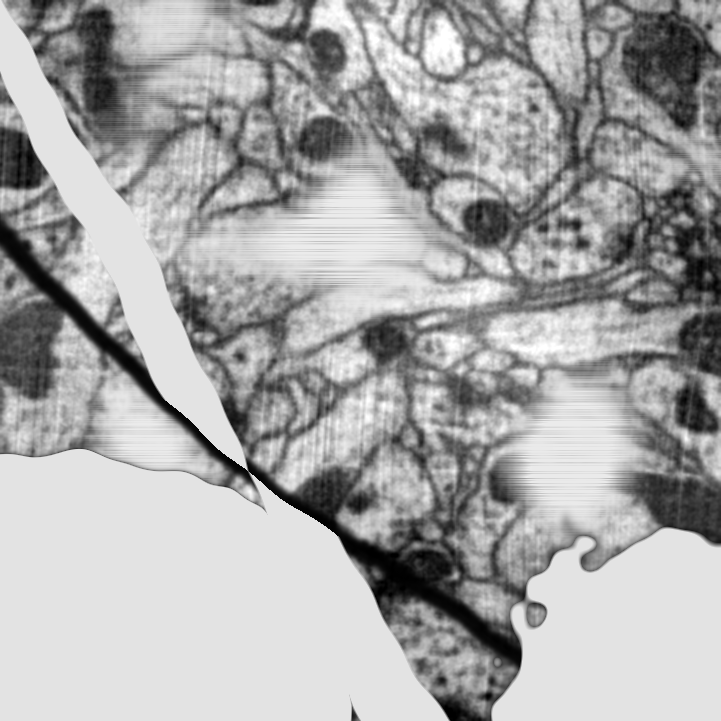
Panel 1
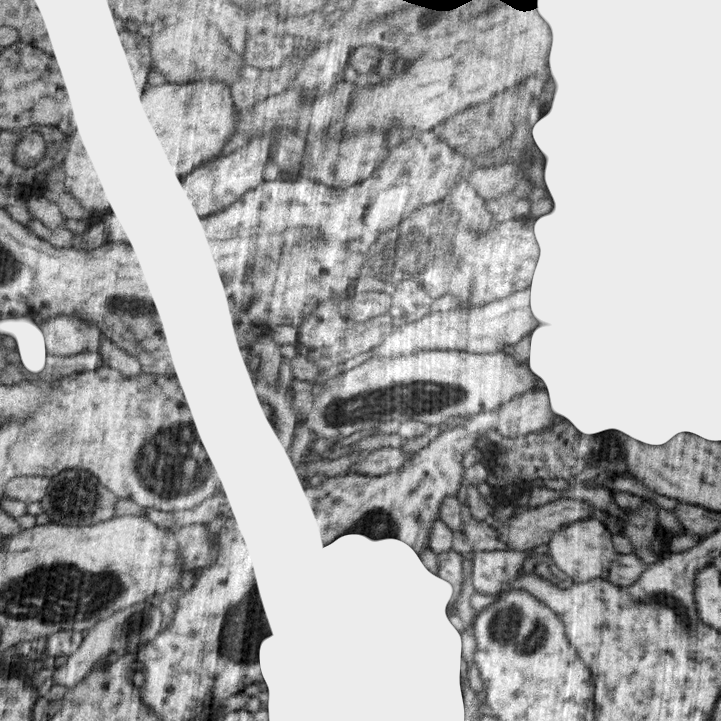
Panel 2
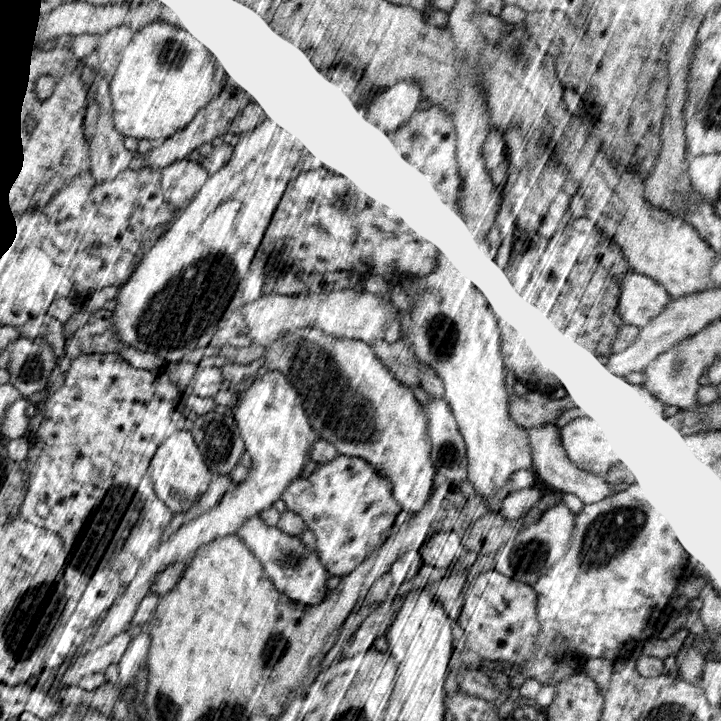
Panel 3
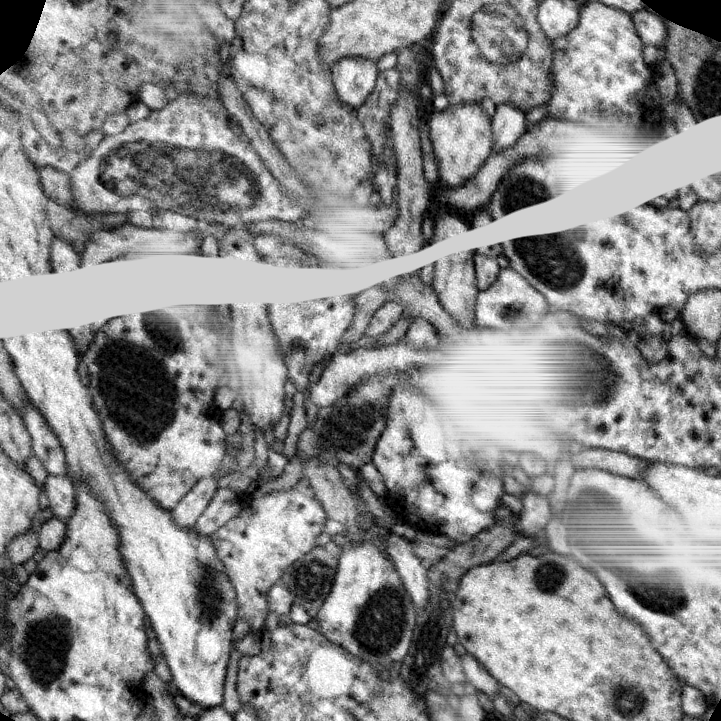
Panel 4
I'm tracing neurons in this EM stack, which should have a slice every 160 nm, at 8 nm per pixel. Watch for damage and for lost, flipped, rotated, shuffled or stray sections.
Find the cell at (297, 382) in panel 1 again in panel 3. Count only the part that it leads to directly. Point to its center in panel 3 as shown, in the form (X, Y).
(400, 362)

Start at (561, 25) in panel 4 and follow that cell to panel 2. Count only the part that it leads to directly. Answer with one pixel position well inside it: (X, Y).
(716, 596)

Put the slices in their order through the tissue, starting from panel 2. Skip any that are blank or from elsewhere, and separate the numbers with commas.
2, 4, 3, 1

